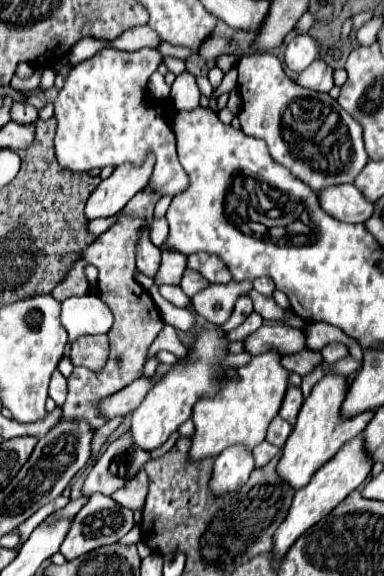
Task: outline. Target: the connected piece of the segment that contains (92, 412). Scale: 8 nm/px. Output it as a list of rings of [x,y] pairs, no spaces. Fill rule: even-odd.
[[[120,215],[118,221],[102,233],[86,251],[84,259],[98,269],[98,291],[102,301],[114,313],[114,325],[108,333],[110,337],[110,359],[106,361],[100,373],[94,373],[86,367],[76,367],[68,379],[68,397],[64,403],[64,417],[82,417],[90,421],[94,429],[100,429],[108,419],[100,419],[98,403],[112,393],[118,393],[134,379],[142,377],[142,369],[146,363],[146,353],[158,331],[164,327],[162,317],[148,295],[148,291],[134,279],[136,269],[136,243],[140,239],[140,229],[146,225],[144,219],[132,215]]]

